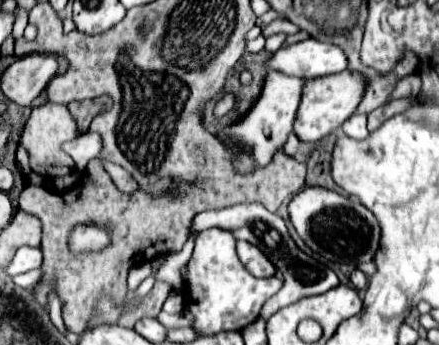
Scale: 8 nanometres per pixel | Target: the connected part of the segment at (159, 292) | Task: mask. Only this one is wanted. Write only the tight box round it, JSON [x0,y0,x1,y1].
[121,280,173,328]

